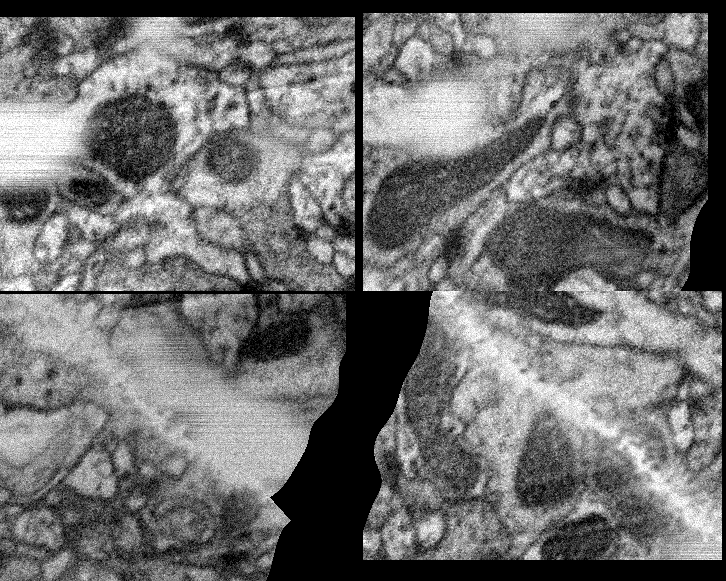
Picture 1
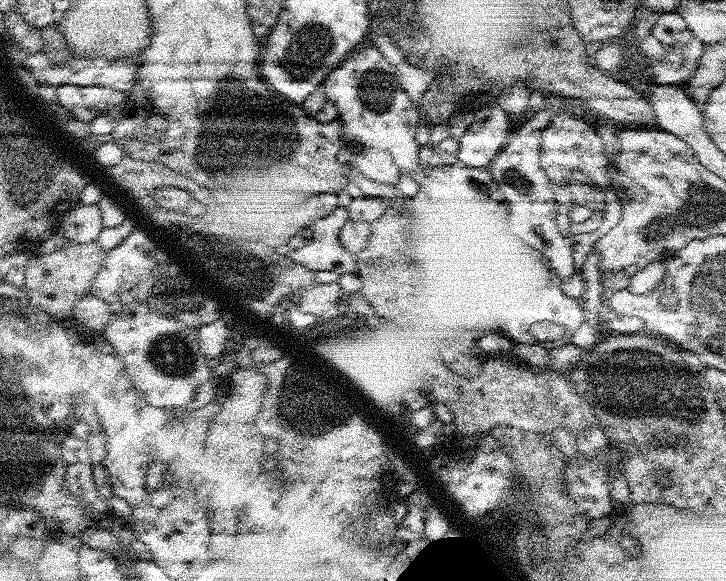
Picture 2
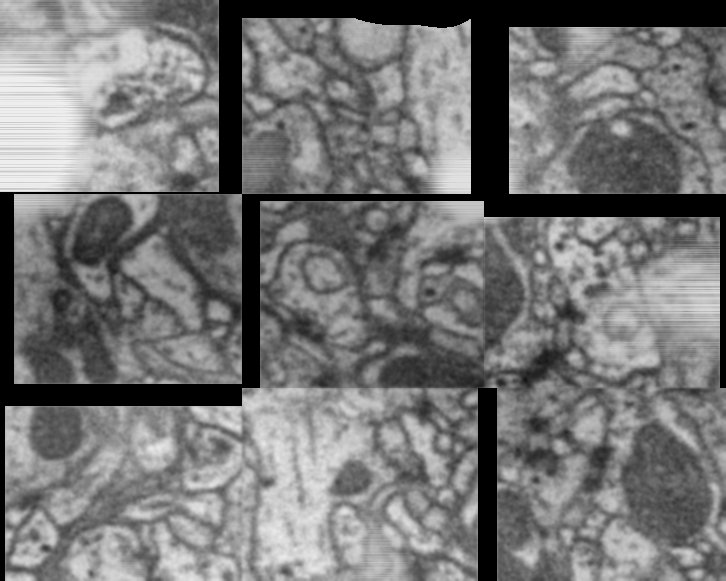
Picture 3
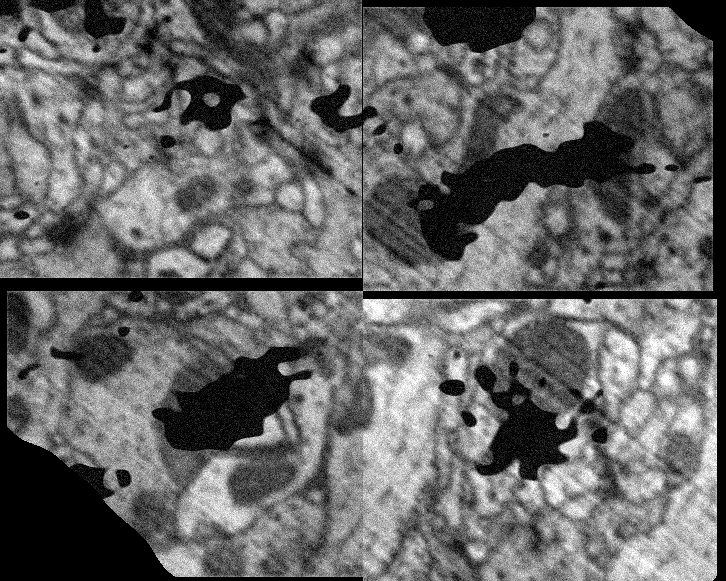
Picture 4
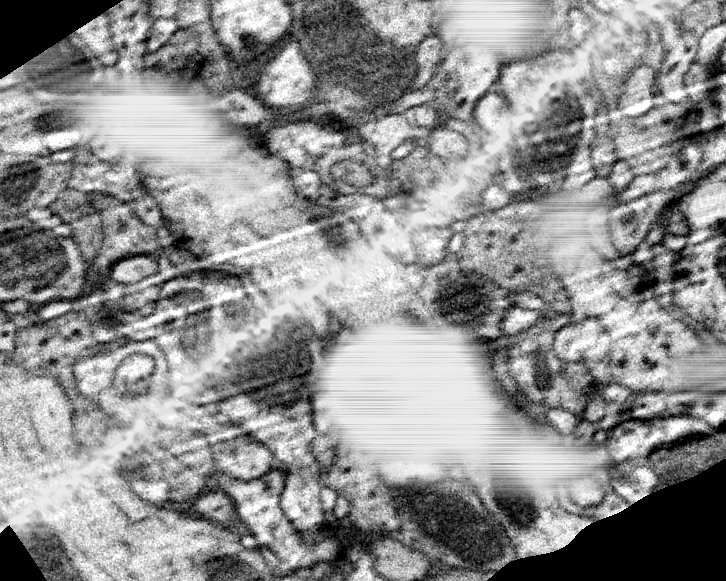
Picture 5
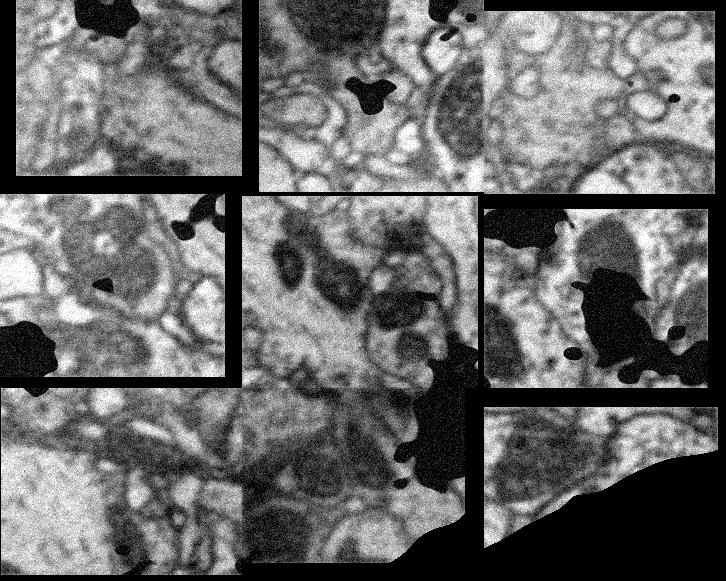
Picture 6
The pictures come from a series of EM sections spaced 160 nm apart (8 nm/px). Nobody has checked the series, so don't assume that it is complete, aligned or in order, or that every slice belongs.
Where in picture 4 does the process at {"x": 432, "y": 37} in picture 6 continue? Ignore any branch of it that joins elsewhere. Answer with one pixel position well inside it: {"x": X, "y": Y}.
{"x": 208, "y": 239}

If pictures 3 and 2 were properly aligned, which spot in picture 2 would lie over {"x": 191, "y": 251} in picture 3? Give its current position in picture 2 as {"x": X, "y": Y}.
{"x": 400, "y": 66}

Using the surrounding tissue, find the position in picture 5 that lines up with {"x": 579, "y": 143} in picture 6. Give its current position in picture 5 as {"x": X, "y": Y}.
{"x": 694, "y": 151}

